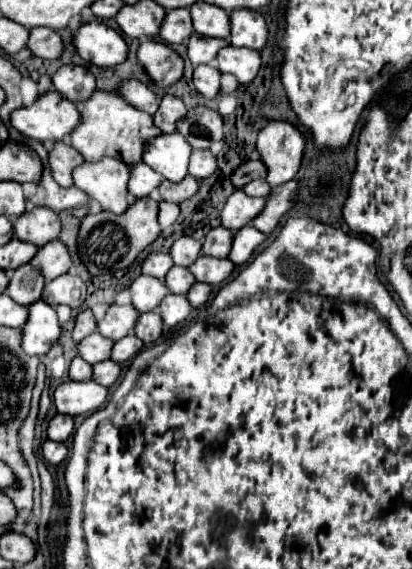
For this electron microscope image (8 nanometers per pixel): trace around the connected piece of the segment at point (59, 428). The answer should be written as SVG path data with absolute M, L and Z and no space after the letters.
M58 414L50 420L50 426L48 426L48 438L50 440L64 442L64 440L70 438L72 432L74 432L74 418L72 416Z

